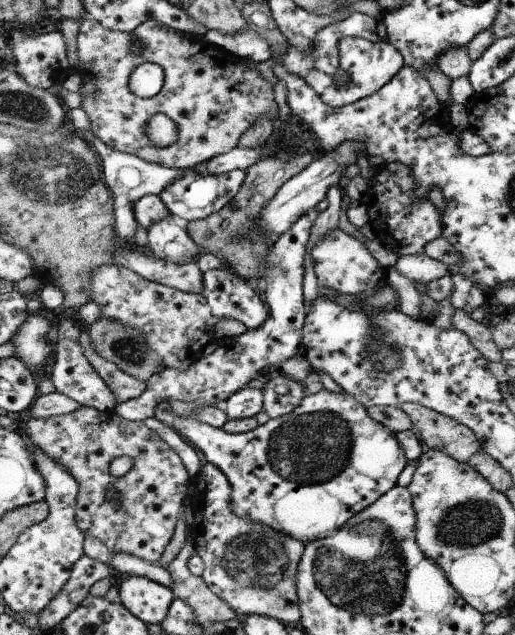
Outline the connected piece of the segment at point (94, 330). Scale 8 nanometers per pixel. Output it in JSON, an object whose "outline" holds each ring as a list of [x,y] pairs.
{"outline":[[[100,316],[92,325],[87,328],[91,339],[91,345],[97,354],[104,359],[115,363],[124,373],[146,382],[154,374],[166,367],[160,354],[151,350],[145,342],[145,335],[142,330],[127,326],[115,319]]]}

